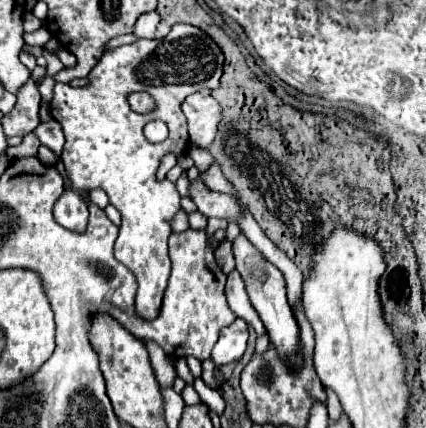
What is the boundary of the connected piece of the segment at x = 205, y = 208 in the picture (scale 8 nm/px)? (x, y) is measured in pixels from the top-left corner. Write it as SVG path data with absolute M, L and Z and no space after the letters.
M200 177L196 181L190 181L190 197L198 205L198 211L210 219L210 217L220 217L220 219L232 219L236 221L240 217L240 207L234 197L210 191Z

